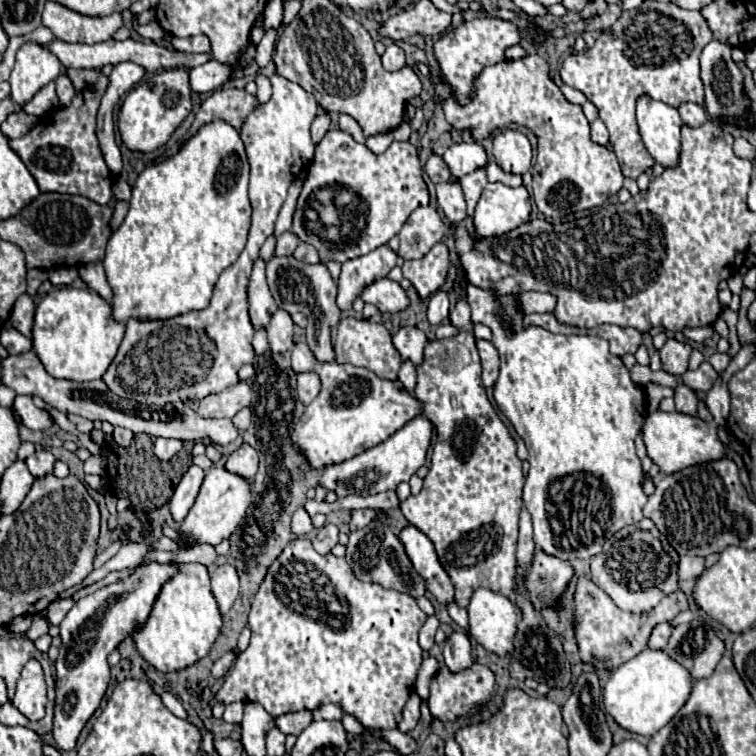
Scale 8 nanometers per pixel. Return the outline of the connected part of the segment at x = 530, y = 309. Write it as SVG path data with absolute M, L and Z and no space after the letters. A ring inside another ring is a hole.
M520 292L516 296L516 304L524 314L552 312L556 306L556 298L552 294L542 294L542 292Z

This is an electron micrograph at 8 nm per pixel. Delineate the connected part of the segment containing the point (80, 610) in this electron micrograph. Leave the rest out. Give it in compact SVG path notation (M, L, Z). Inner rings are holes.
M152 562L138 566L130 578L104 586L94 594L80 598L60 622L58 628L62 646L56 660L56 706L52 728L58 750L72 750L76 746L82 728L96 712L106 694L110 682L110 666L106 660L108 654L116 650L124 636L132 634L136 626L146 622L156 594L160 592L162 584L172 578L172 574L176 574L176 566L172 564Z

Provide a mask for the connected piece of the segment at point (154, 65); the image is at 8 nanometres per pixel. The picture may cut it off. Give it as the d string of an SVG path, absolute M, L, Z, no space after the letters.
M52 40L48 44L44 44L44 48L48 52L52 52L60 64L64 68L102 68L106 64L120 64L120 62L134 62L134 64L140 64L144 70L148 72L156 72L156 70L166 70L166 68L194 68L194 66L200 66L204 64L208 58L212 58L210 54L184 54L184 52L176 52L176 50L170 50L170 48L162 48L154 42L142 42L142 40L124 40L124 42L118 42L118 40L106 40L106 42L100 42L100 44L68 44L68 42L60 42L60 40Z

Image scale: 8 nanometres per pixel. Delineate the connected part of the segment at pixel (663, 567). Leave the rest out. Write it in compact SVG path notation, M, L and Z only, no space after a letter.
M644 518L636 526L626 526L616 532L598 556L592 558L592 582L604 590L618 608L626 612L648 612L666 594L678 590L678 554L658 532L652 520Z

